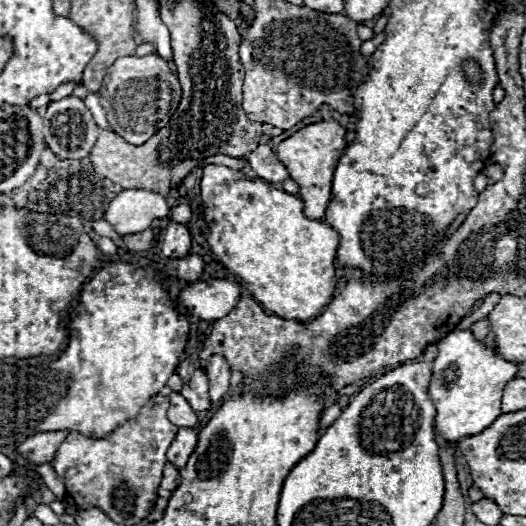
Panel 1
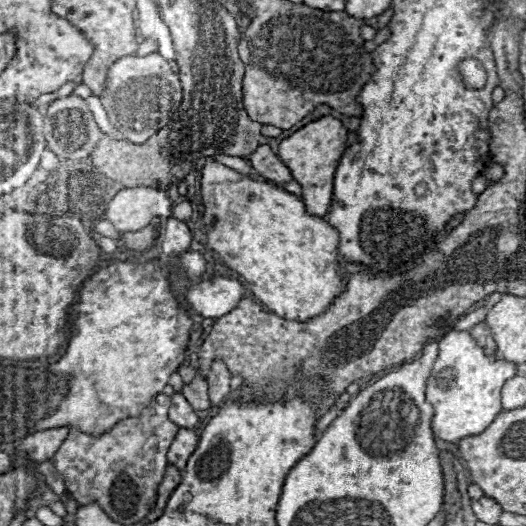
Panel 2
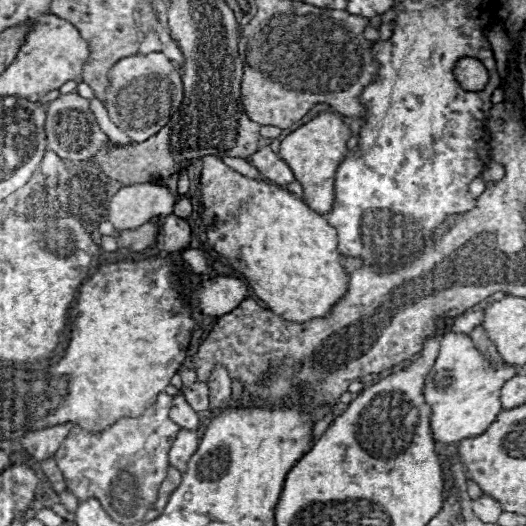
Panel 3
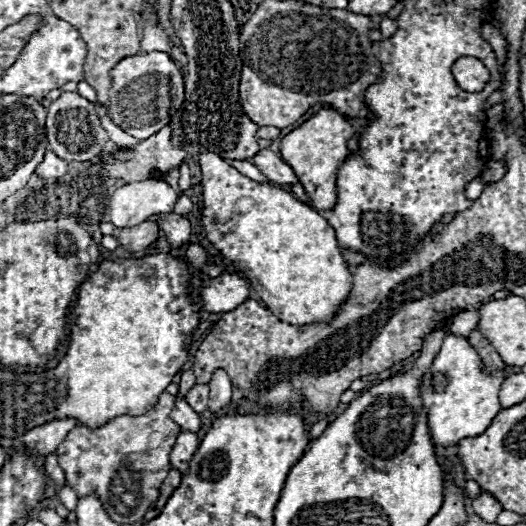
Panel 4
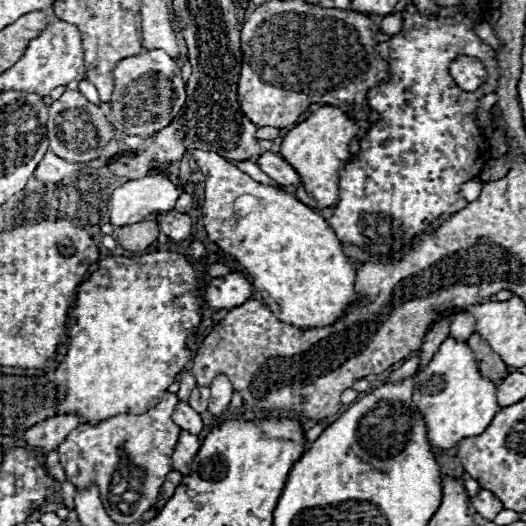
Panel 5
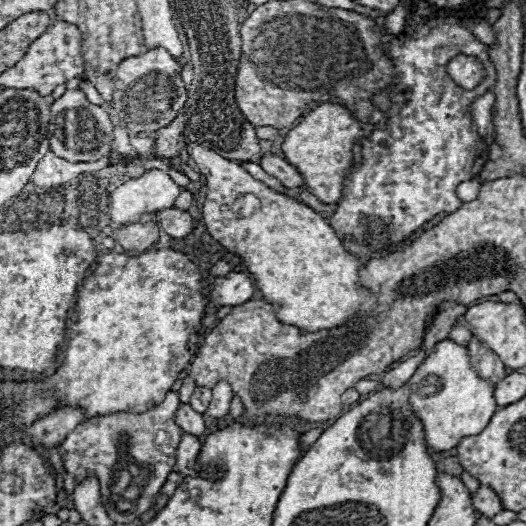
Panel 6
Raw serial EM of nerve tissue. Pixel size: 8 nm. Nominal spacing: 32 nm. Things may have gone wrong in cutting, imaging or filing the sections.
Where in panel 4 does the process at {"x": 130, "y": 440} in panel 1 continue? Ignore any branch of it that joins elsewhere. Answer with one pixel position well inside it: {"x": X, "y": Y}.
{"x": 124, "y": 463}

